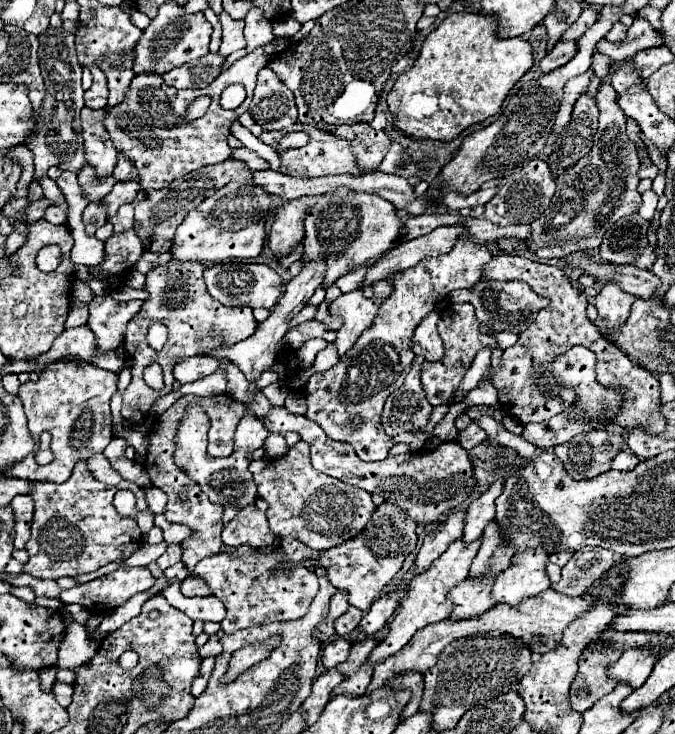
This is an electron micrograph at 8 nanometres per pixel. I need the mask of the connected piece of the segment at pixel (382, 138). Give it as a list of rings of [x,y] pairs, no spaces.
[[[318,124],[318,128],[348,140],[362,172],[376,172],[376,168],[380,166],[380,162],[384,160],[386,152],[392,146],[392,140],[386,136],[386,132],[376,130],[370,124],[342,124],[342,126]]]

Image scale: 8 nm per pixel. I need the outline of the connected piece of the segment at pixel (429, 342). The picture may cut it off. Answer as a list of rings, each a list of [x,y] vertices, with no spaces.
[[[430,312],[416,328],[412,350],[416,356],[420,354],[424,360],[440,360],[444,356],[444,344],[436,328],[438,318],[438,312]]]

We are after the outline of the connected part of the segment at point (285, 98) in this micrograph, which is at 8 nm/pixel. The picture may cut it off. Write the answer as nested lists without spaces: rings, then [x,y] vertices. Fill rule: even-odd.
[[[268,66],[258,72],[250,114],[264,130],[282,130],[296,122],[294,94]]]

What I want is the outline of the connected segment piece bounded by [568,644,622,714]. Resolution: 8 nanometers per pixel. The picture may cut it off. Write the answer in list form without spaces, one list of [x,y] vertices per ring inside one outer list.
[[[592,646],[588,648],[578,660],[578,674],[570,686],[570,706],[576,712],[586,712],[592,708],[604,694],[612,692],[616,686],[614,680],[606,676],[608,666],[620,656],[622,652],[606,648],[606,646]]]

